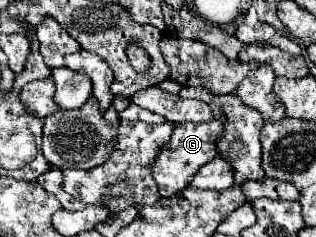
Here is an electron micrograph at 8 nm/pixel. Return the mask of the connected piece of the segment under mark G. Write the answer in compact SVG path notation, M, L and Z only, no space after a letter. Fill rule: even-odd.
M219 120L175 124L171 140L163 148L159 148L159 152L151 164L151 176L155 178L161 196L173 196L175 192L183 190L187 186L187 180L191 180L191 176L205 162L211 162L213 156L217 156L215 144L221 138L221 132L223 132L223 124L219 124Z

